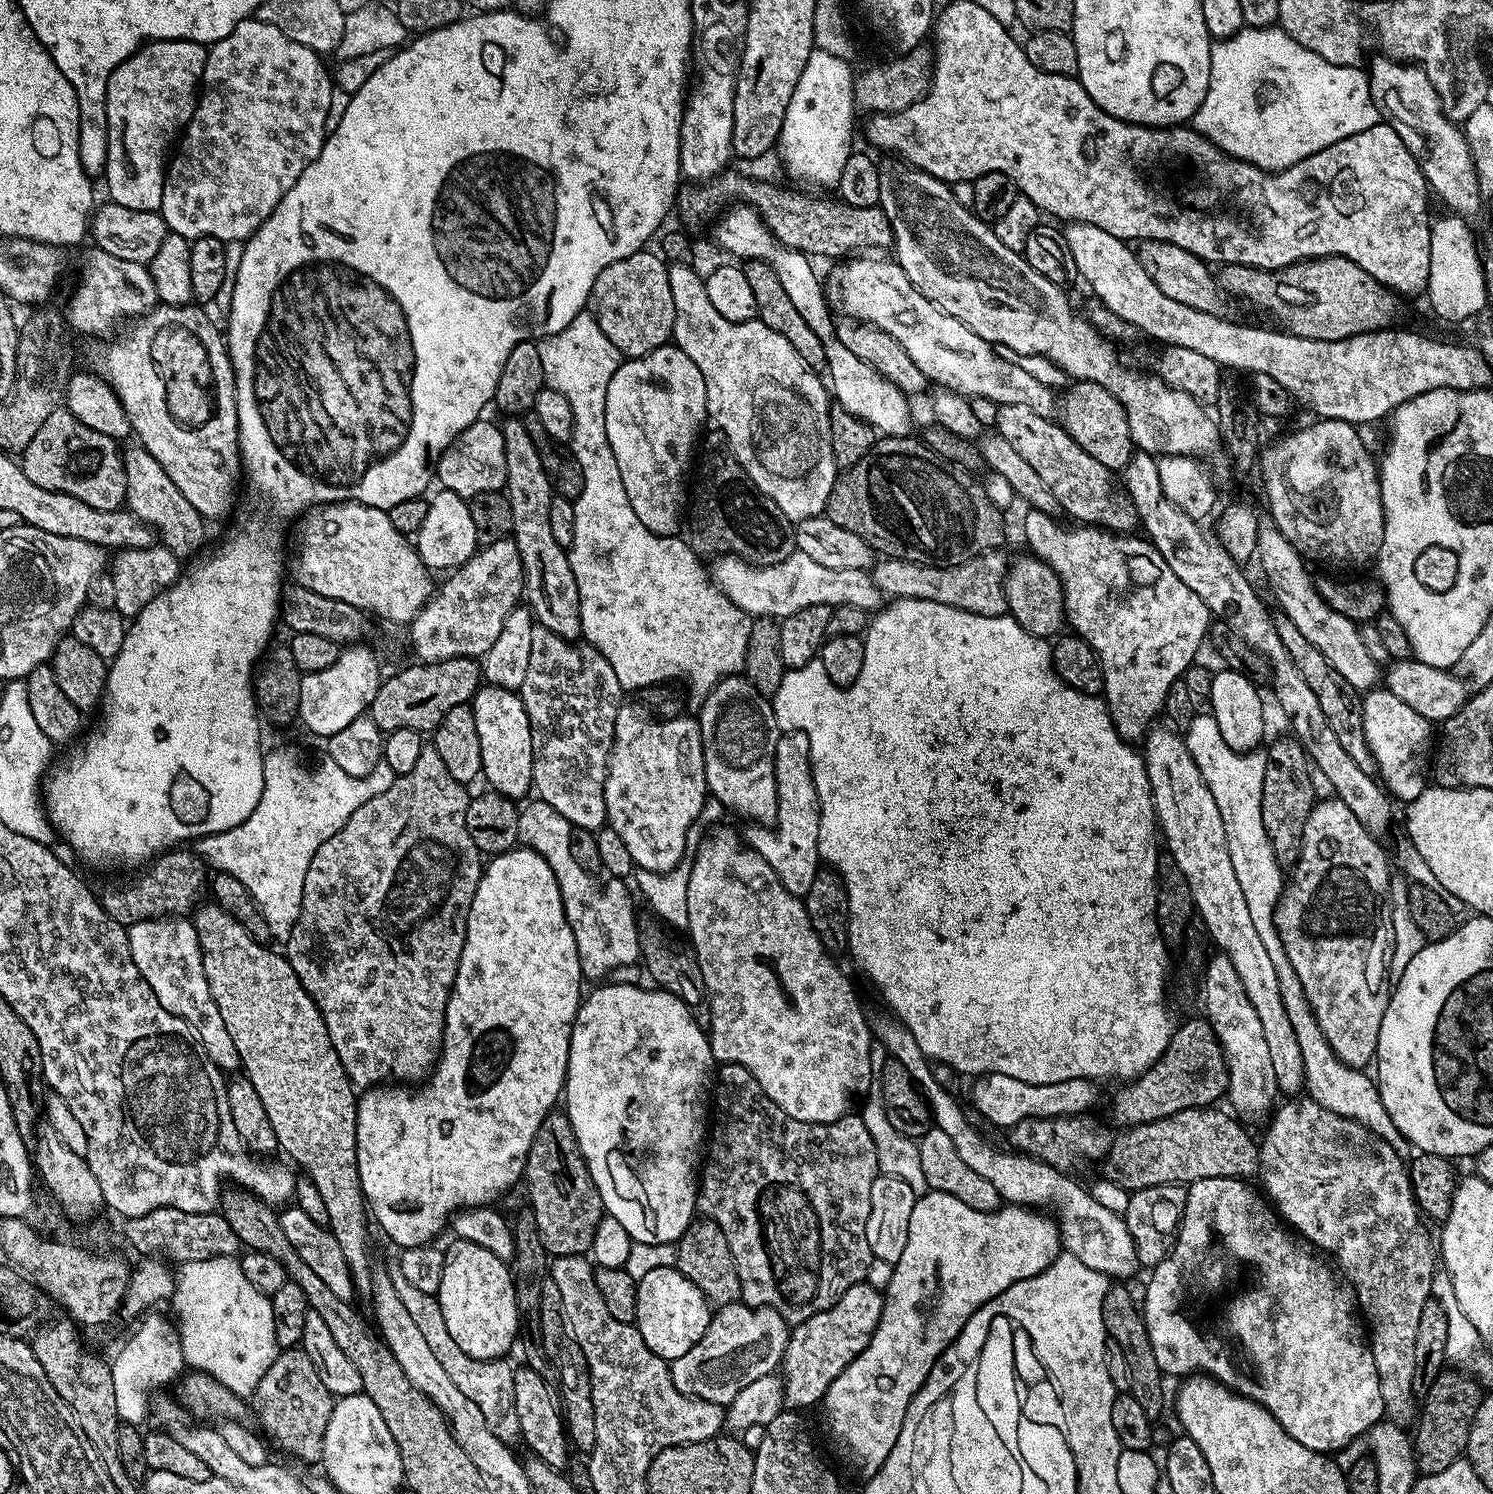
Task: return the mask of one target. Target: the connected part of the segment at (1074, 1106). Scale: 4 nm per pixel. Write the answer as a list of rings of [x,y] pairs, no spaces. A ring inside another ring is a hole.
[[[987,1072],[977,1075],[970,1096],[974,1107],[993,1127],[1007,1130],[1025,1118],[1077,1116],[1087,1113],[1098,1096],[1097,1083],[1086,1078],[1072,1078],[1063,1082],[1034,1084],[1008,1074]]]

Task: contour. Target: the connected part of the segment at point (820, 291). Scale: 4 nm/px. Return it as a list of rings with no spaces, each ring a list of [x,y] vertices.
[[[739,202],[729,205],[725,212],[715,221],[714,242],[715,245],[727,255],[732,254],[738,260],[760,260],[766,262],[774,270],[778,282],[785,287],[790,302],[797,308],[798,314],[806,321],[806,326],[813,330],[825,351],[826,373],[828,382],[839,407],[854,414],[860,420],[866,421],[881,435],[906,436],[913,430],[912,414],[910,412],[909,397],[898,390],[888,379],[882,378],[868,363],[855,357],[849,349],[843,345],[836,332],[835,319],[830,316],[830,302],[827,298],[826,288],[820,280],[811,264],[813,261],[805,252],[796,248],[786,247],[764,224],[764,220],[756,212],[755,208]]]

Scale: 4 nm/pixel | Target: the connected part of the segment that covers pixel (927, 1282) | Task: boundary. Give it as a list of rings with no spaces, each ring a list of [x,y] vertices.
[[[931,1190],[917,1195],[914,1210],[910,1210],[910,1234],[902,1258],[892,1265],[892,1277],[884,1292],[882,1318],[862,1354],[834,1378],[822,1401],[836,1452],[856,1476],[867,1478],[878,1474],[882,1462],[890,1458],[902,1422],[912,1399],[926,1382],[938,1358],[958,1337],[962,1326],[986,1302],[998,1298],[1010,1286],[1029,1280],[1045,1271],[1062,1252],[1057,1221],[1051,1215],[1031,1207],[1001,1206],[995,1212],[979,1212],[954,1194]]]

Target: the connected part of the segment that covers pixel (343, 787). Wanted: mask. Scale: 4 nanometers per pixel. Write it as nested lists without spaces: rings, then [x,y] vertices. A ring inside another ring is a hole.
[[[265,751],[264,789],[254,814],[246,822],[225,832],[202,836],[194,844],[196,855],[209,869],[230,874],[246,886],[276,942],[286,942],[294,922],[298,922],[306,870],[318,846],[338,835],[358,806],[382,794],[393,781],[388,774],[351,776],[332,760],[325,759],[323,763],[311,772],[292,752]]]

